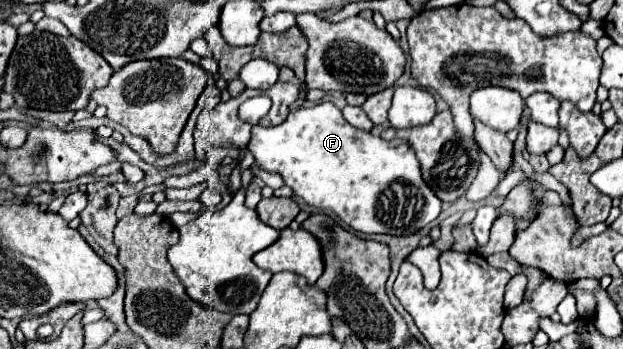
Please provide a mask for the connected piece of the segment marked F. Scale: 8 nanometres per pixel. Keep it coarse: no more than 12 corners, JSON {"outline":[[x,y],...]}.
{"outline":[[328,100],[254,126],[248,150],[306,204],[412,234],[440,198],[408,142]]}

